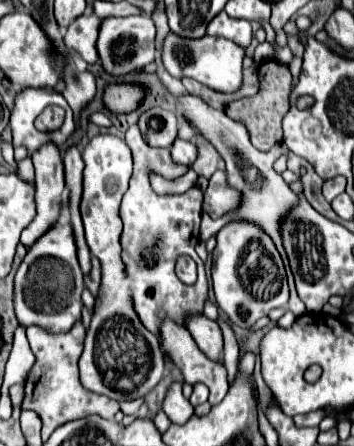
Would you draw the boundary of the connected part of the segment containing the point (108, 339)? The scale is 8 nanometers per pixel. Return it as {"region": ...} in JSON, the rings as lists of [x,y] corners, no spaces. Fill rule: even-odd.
{"region":[[[98,135],[86,145],[82,159],[86,167],[80,213],[88,247],[102,263],[102,287],[90,329],[86,331],[84,353],[80,357],[80,381],[86,389],[122,403],[150,393],[166,373],[156,335],[144,329],[132,309],[130,285],[120,259],[122,221],[118,217],[118,207],[132,175],[132,153],[122,139],[114,135]]]}

